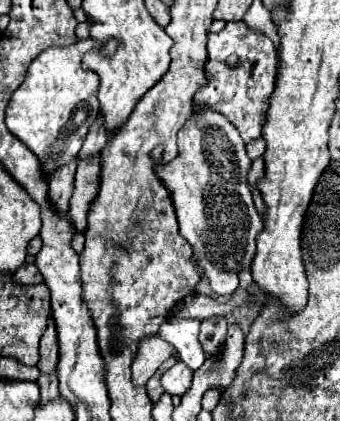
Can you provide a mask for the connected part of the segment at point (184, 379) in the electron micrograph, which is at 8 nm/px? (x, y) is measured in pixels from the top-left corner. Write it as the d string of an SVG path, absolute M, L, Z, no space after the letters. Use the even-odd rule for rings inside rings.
M179 361L161 375L161 385L169 395L183 395L191 387L191 379L193 379L193 371Z

